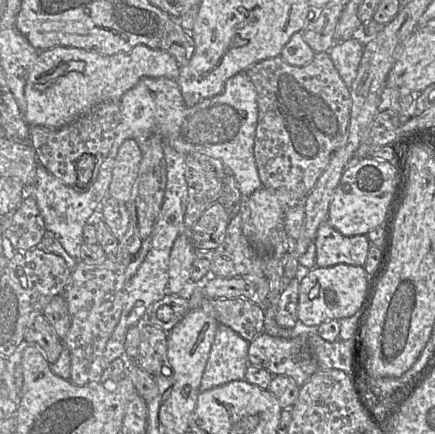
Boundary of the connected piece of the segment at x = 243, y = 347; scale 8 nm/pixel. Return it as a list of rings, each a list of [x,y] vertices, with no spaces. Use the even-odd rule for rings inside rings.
[[[219,324],[201,378],[200,392],[245,379],[249,342],[230,327]]]

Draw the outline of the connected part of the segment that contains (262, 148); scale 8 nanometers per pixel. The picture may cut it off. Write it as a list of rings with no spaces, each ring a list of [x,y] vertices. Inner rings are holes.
[[[317,52],[306,66],[293,66],[280,56],[259,61],[245,71],[257,93],[258,122],[254,155],[262,187],[287,189],[304,197],[313,189],[334,154],[346,143],[352,99],[328,52]]]

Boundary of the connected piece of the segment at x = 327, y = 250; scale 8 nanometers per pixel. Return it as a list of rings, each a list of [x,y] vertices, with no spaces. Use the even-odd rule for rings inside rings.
[[[326,221],[319,227],[314,244],[319,267],[337,264],[364,267],[371,242],[367,235],[345,236]]]

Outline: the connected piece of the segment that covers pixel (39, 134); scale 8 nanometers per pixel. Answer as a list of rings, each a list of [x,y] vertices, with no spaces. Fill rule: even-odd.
[[[120,101],[105,102],[94,107],[89,113],[74,122],[60,128],[30,126],[29,144],[32,146],[40,165],[66,185],[80,189],[77,186],[79,159],[84,154],[90,154],[96,158],[96,167],[93,173],[94,181],[99,168],[102,168],[103,161],[112,149],[116,128],[120,120]]]

